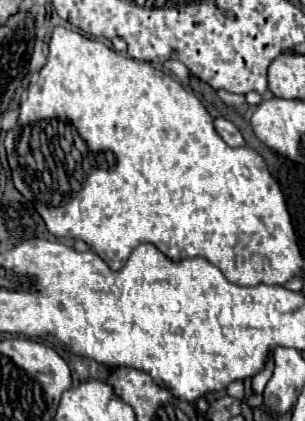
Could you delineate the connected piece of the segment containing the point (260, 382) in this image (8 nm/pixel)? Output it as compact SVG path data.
M269 354L267 362L265 362L265 366L263 366L263 370L253 376L253 392L263 392L265 384L269 382L269 378L271 378L271 374L273 374L273 360L271 360L271 358L273 358L273 354Z

